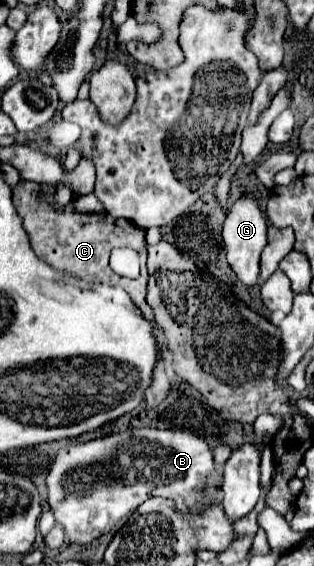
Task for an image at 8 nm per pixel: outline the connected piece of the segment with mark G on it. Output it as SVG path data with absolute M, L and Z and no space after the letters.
M243 194L227 212L227 220L223 224L223 242L227 248L227 262L237 274L237 278L245 286L253 286L259 282L259 258L263 248L267 246L267 218L261 210L259 200L253 194Z

